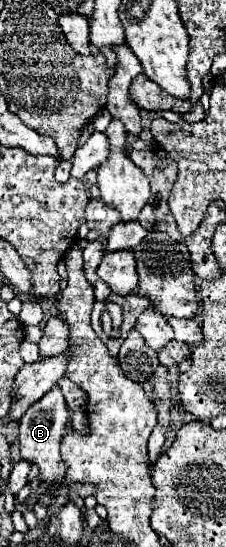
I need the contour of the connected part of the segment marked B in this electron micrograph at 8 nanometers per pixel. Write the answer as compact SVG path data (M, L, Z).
M53 385L49 393L45 393L37 403L33 403L27 413L19 421L19 447L21 447L21 457L29 463L35 463L39 467L39 477L47 483L51 483L49 491L57 493L61 479L65 477L65 463L61 461L59 455L59 445L61 437L65 433L65 425L69 423L71 411L65 403L65 397L61 393L59 385Z

